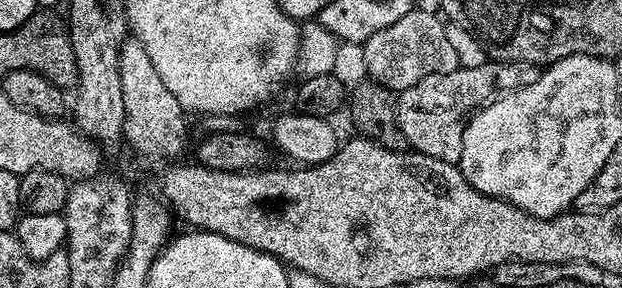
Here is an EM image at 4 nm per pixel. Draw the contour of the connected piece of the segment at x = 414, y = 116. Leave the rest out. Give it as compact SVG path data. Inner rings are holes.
M486 60L480 67L460 67L444 75L428 75L412 87L397 94L398 126L403 142L413 152L440 159L449 165L458 165L464 151L466 122L499 95L512 89L528 87L540 79L542 69L530 63L508 63Z

